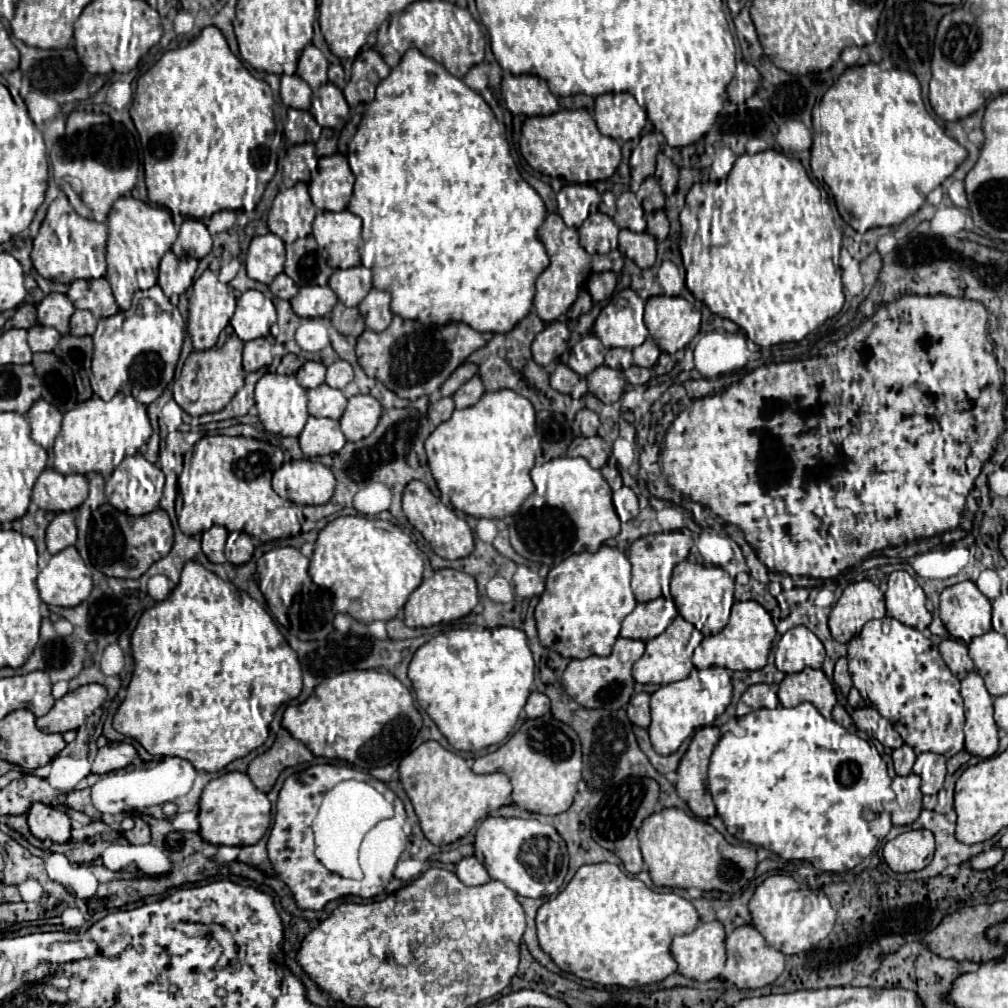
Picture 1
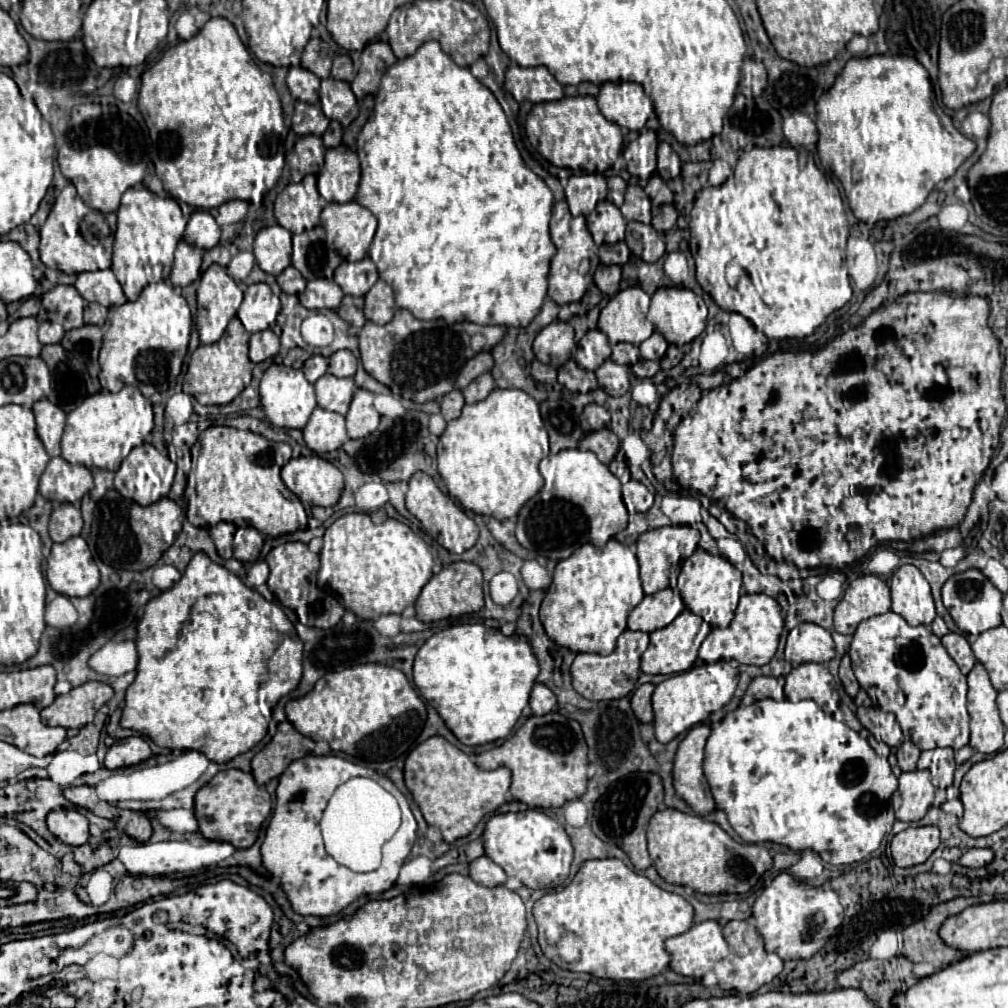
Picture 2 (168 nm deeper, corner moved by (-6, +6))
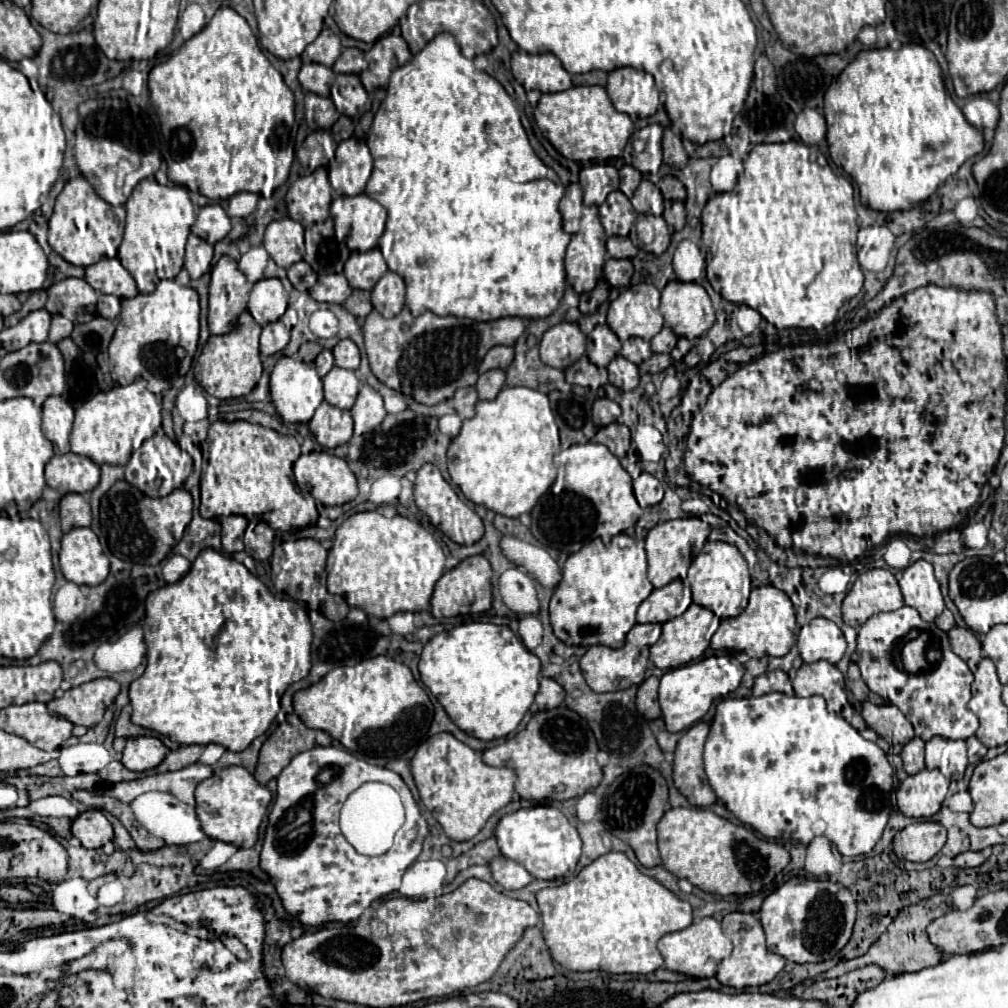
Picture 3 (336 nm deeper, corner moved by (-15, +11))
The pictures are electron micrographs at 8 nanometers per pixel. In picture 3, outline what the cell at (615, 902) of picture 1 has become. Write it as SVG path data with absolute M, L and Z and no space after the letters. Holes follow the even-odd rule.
M613 851L583 867L569 883L537 891L537 903L541 909L543 939L551 951L551 957L569 971L599 969L605 973L653 973L663 965L663 957L657 951L657 941L667 933L689 927L693 921L693 911L687 901L681 901L653 877L639 873L635 863L631 863L625 853Z

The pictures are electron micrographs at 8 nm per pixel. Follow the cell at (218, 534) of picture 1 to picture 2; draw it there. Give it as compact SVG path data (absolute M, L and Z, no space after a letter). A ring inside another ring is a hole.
M218 522L216 526L210 528L210 536L216 544L216 550L222 558L232 558L232 538L234 538L234 524L228 522Z

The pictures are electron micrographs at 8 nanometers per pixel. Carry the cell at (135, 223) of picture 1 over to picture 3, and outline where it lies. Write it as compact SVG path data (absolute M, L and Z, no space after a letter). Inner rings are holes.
M143 179L133 189L124 205L126 210L125 235L117 251L123 267L135 277L141 293L153 293L159 283L156 269L165 269L165 277L173 279L183 269L185 243L195 223L195 209L185 187L159 185L155 179Z

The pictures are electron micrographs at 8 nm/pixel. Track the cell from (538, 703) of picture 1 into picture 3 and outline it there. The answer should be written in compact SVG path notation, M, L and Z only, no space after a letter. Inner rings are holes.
M541 677L541 687L535 695L535 703L539 705L539 711L555 709L563 703L563 699L565 699L565 689L557 681L549 677Z

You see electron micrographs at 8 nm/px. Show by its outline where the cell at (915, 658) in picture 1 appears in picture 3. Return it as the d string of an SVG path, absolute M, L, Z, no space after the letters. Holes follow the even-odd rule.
M907 605L897 611L877 613L869 617L857 633L857 665L861 677L873 693L881 695L883 699L891 701L895 707L903 711L903 715L911 721L915 735L923 741L929 741L935 735L947 739L967 739L975 735L979 727L977 715L967 705L971 699L973 673L969 671L967 663L951 651L945 633L937 635L941 639L941 659L937 661L937 665L929 665L919 673L907 673L905 669L899 669L893 661L893 649L899 645L903 637L917 629L939 631L935 625L923 621L919 613Z

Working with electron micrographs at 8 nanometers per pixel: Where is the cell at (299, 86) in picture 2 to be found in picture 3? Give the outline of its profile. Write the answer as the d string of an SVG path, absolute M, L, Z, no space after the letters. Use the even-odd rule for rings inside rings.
M307 63L299 71L301 87L305 91L317 93L321 97L329 97L329 89L331 89L333 81L335 81L333 69L325 67L325 65L319 65L319 63Z

